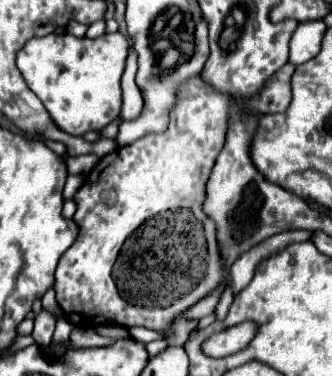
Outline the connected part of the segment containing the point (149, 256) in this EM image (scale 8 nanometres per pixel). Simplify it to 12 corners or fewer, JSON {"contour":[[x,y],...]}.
{"contour":[[190,77],[164,133],[74,195],[56,301],[164,329],[226,281],[204,181],[226,93]]}

